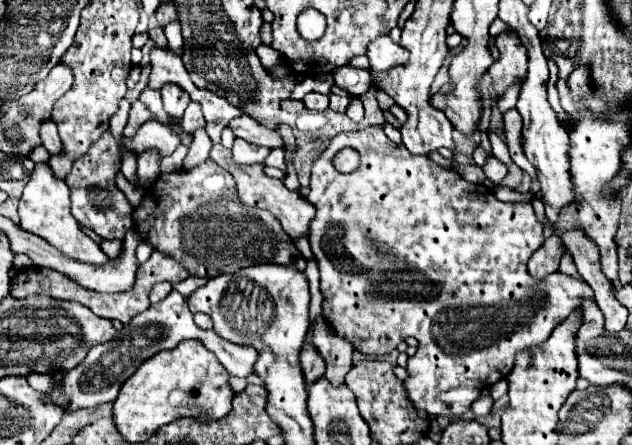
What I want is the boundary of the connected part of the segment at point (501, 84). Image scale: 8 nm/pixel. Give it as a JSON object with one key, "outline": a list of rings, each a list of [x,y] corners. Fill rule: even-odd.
{"outline":[[[515,30],[495,36],[495,46],[499,48],[499,60],[487,70],[487,74],[493,78],[497,94],[503,94],[515,78],[525,78],[527,50]]]}

